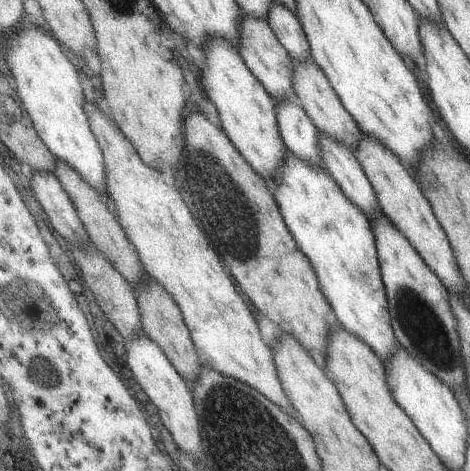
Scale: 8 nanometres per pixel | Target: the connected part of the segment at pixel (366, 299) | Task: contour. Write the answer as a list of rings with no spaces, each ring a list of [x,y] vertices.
[[[290,153],[273,176],[273,180],[270,180],[269,185],[290,234],[316,271],[320,290],[329,302],[337,323],[351,335],[363,340],[381,358],[383,364],[390,357],[394,358],[398,342],[390,326],[391,318],[387,309],[386,291],[370,218],[358,206],[353,205],[349,198],[346,198],[326,169],[310,164]]]

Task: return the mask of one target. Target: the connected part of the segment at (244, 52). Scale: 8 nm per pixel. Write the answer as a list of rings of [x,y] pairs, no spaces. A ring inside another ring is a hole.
[[[242,13],[240,34],[238,46],[240,56],[258,82],[262,83],[266,92],[276,101],[288,97],[291,101],[298,103],[298,97],[293,92],[292,86],[293,60],[272,32],[267,20]]]

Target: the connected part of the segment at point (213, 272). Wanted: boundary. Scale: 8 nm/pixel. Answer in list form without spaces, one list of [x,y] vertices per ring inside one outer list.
[[[98,99],[85,102],[85,113],[88,117],[90,130],[103,154],[105,188],[108,198],[116,206],[117,221],[136,249],[146,274],[159,282],[176,302],[202,364],[224,376],[247,384],[260,394],[264,394],[266,398],[270,398],[280,408],[290,410],[290,414],[292,414],[291,407],[288,408],[288,399],[284,398],[284,392],[280,388],[280,379],[277,375],[272,349],[260,337],[256,320],[252,316],[250,308],[244,303],[246,300],[242,298],[242,292],[236,288],[235,280],[220,264],[218,254],[208,246],[202,230],[194,222],[180,192],[176,192],[176,188],[174,188],[176,185],[170,186],[158,169],[148,166],[138,156],[134,145],[121,133],[113,120],[98,107]]]

